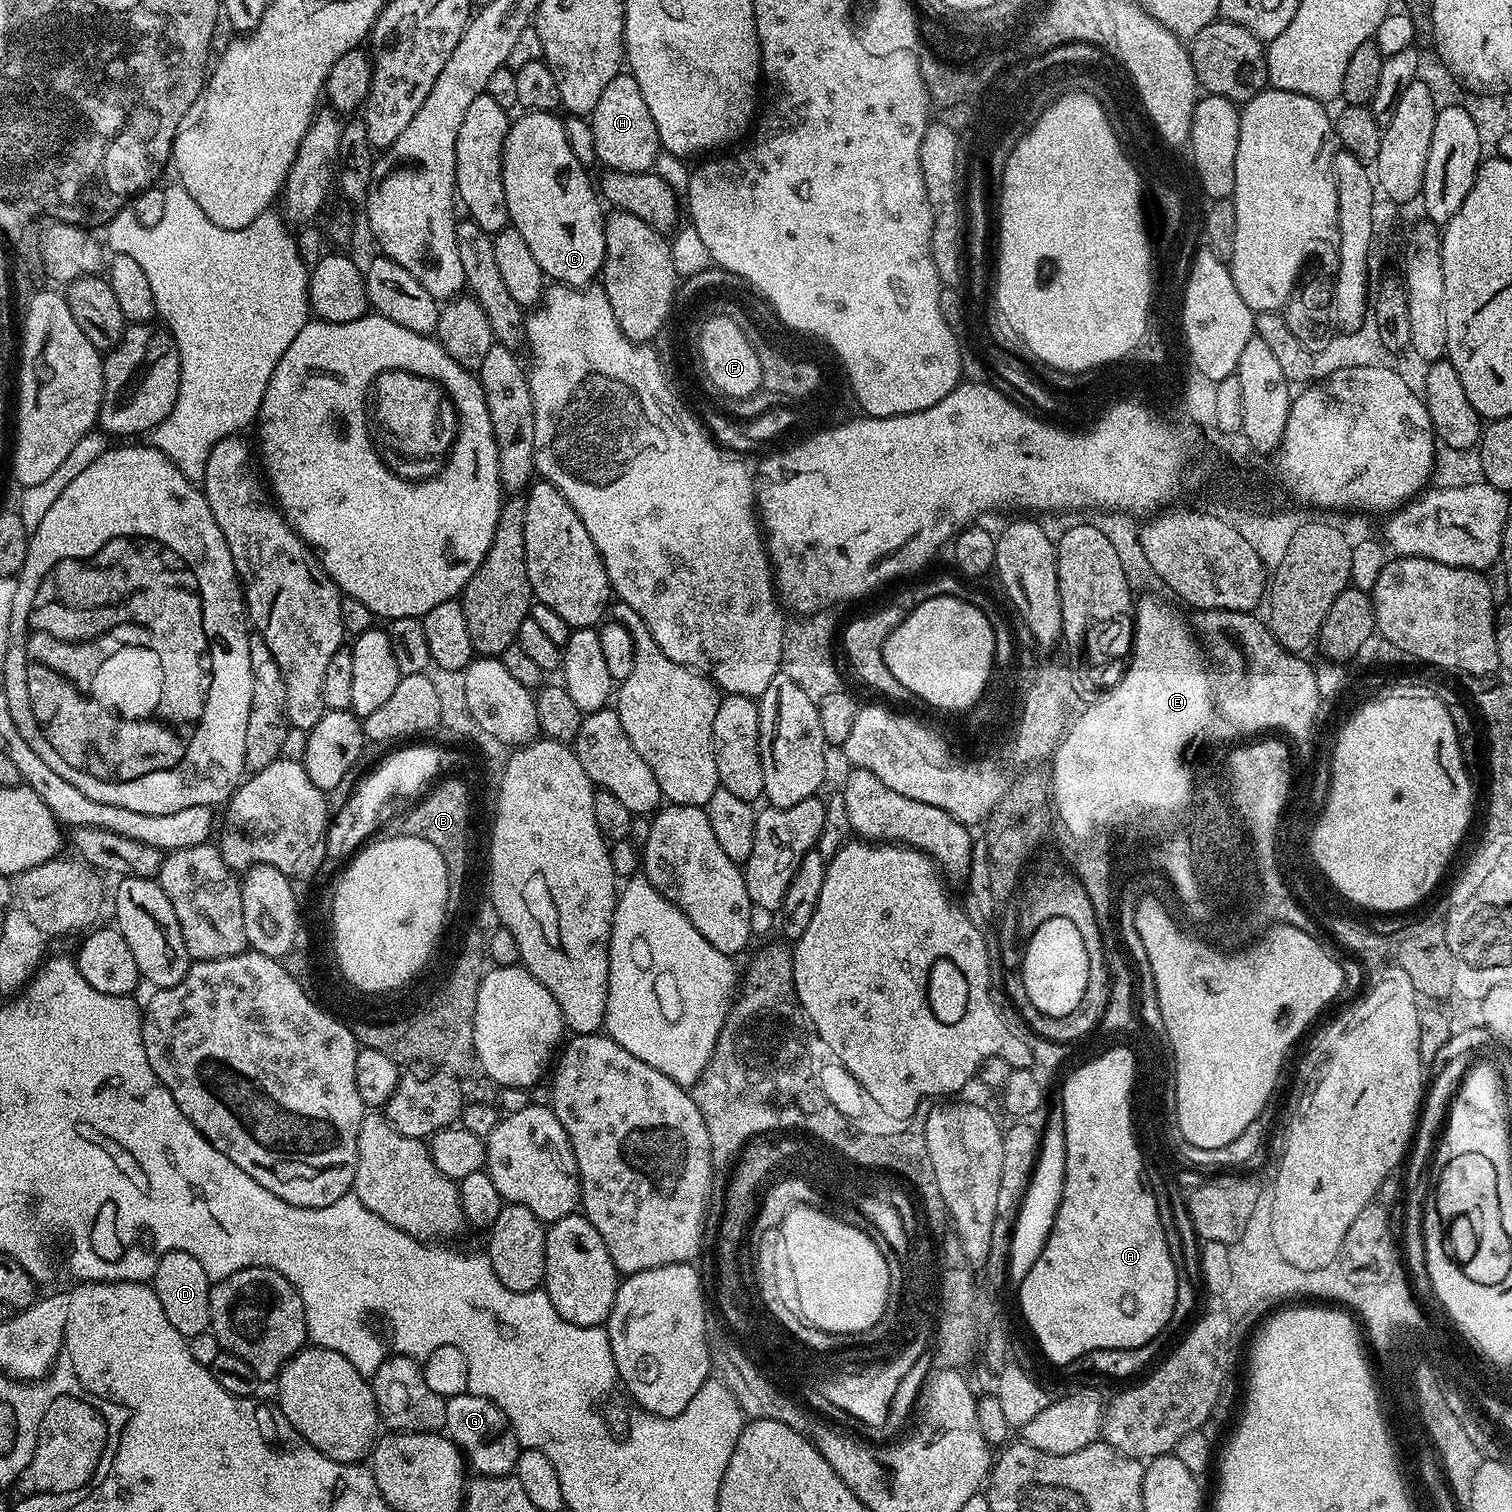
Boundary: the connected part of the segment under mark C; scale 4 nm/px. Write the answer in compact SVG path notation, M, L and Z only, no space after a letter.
M525 111L508 125L508 137L504 139L502 158L502 186L506 194L508 223L522 234L534 262L543 270L549 281L570 288L587 288L592 280L601 275L606 254L604 221L606 212L600 209L601 197L594 187L594 180L588 177L589 169L574 158L570 142L566 142L564 120L551 112Z

